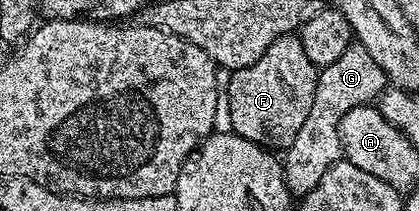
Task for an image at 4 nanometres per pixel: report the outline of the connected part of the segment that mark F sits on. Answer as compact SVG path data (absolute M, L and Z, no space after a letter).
M298 36L278 37L253 63L230 74L231 82L226 82L229 91L229 115L233 118L232 133L249 139L253 143L272 151L286 151L297 139L297 131L309 119L313 99L317 91L319 69L309 63L305 47L301 47Z

